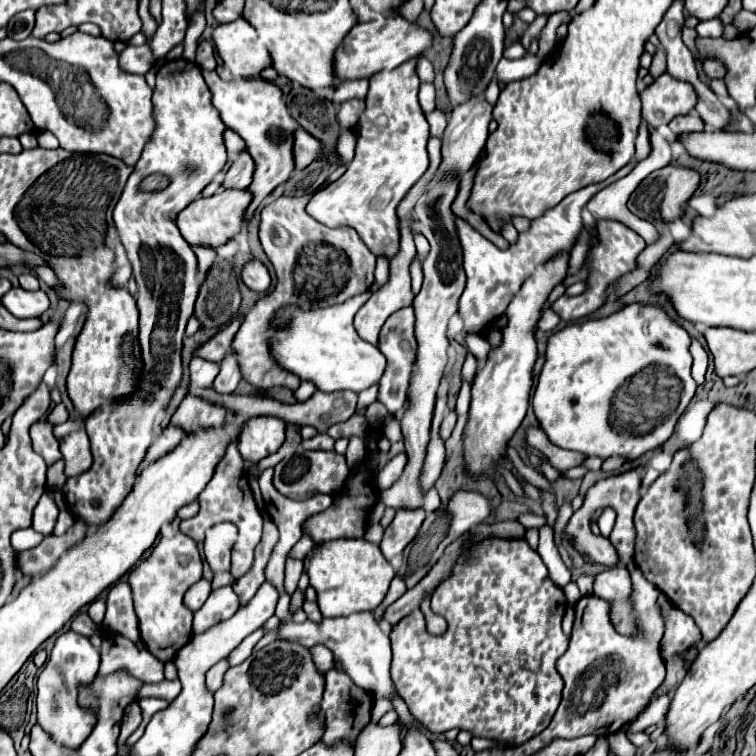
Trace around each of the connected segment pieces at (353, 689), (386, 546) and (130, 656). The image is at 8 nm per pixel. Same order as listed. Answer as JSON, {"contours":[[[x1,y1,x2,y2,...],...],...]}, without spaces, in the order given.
{"contours":[[[331,669,327,673,327,685,321,701,321,709,325,715,325,733,321,741,333,745,339,739,347,739,351,745,355,745,355,737,371,721,371,707,373,707,373,699,367,691,361,691,345,673]],[[397,509,395,519,385,529,381,551,395,570,403,563,403,549,417,535,423,519,425,519,423,509]],[[99,629,101,637,101,667,99,675,109,675,119,669,127,669,129,675,141,679,143,683,163,681,163,663,151,655,147,649,139,649,127,637,111,633,111,629]]]}

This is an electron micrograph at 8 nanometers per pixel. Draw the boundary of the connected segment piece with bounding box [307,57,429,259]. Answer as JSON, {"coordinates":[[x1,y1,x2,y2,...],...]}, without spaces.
{"coordinates":[[417,57,393,71,379,71,369,79,367,109,355,125,355,159,341,179,315,193,307,205,307,213,327,227,355,227,371,253,389,259,399,251,397,205,429,167,429,125,417,103,419,77,415,73,415,61]]}

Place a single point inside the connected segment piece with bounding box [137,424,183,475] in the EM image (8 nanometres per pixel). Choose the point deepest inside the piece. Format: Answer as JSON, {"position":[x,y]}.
{"position":[172,435]}

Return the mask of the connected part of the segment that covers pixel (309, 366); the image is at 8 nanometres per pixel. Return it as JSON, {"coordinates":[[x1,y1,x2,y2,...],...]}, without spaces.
{"coordinates":[[371,291,355,295,345,303,331,305,331,307,317,307,317,309,301,309,297,305,285,305,275,313,271,327,279,331,277,337,269,339,271,357,289,373,297,375,301,381,311,381,319,391,355,391,361,393,363,389,379,383,385,371,385,357,383,353,363,341,355,327,353,317,371,297]]}

